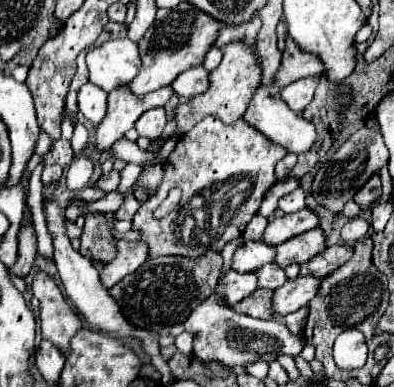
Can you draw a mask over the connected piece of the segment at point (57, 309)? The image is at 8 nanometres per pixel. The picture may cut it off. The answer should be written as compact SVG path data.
M38 272L34 276L32 294L40 300L42 338L50 340L64 354L68 354L70 340L82 326L80 318L76 316L75 312L72 312L72 308L64 300L60 288L56 286L56 282L48 274Z

